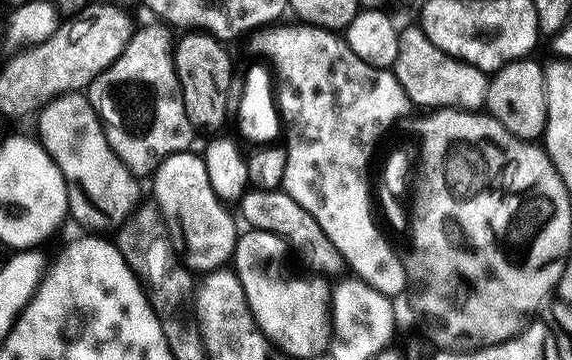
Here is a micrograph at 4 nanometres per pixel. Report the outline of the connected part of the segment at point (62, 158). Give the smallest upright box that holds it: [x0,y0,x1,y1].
[38,93,140,233]

